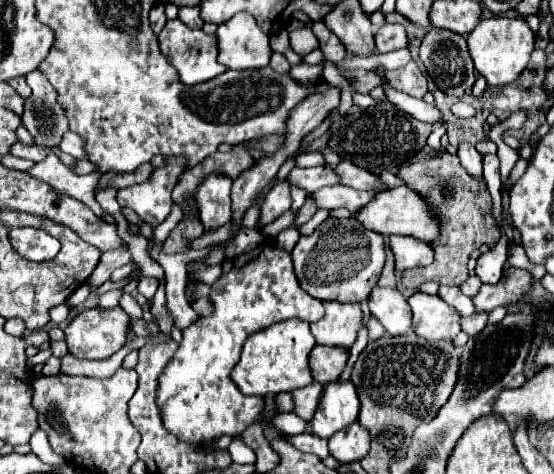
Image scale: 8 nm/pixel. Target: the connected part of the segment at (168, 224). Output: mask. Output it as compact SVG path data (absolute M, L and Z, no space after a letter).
M173 203L169 216L153 230L153 238L148 242L148 253L150 249L159 242L164 242L172 229L178 224L182 218L182 209L176 203Z

